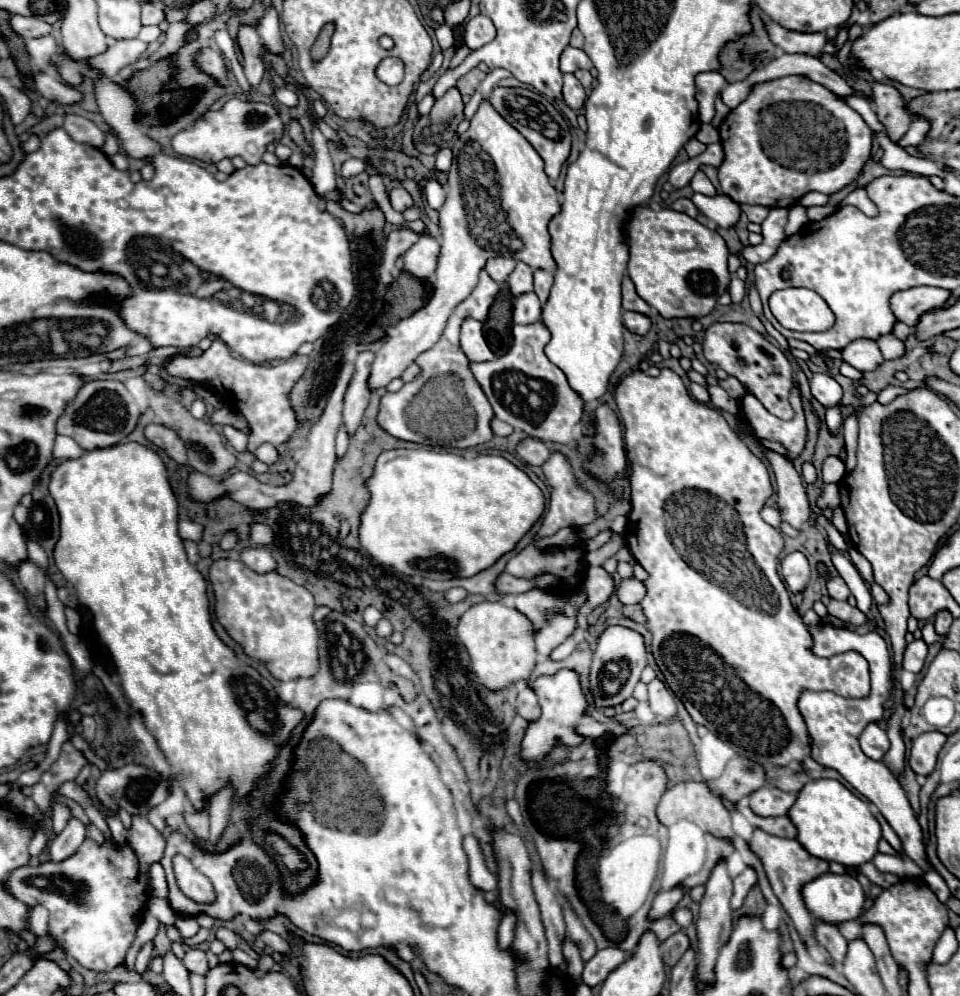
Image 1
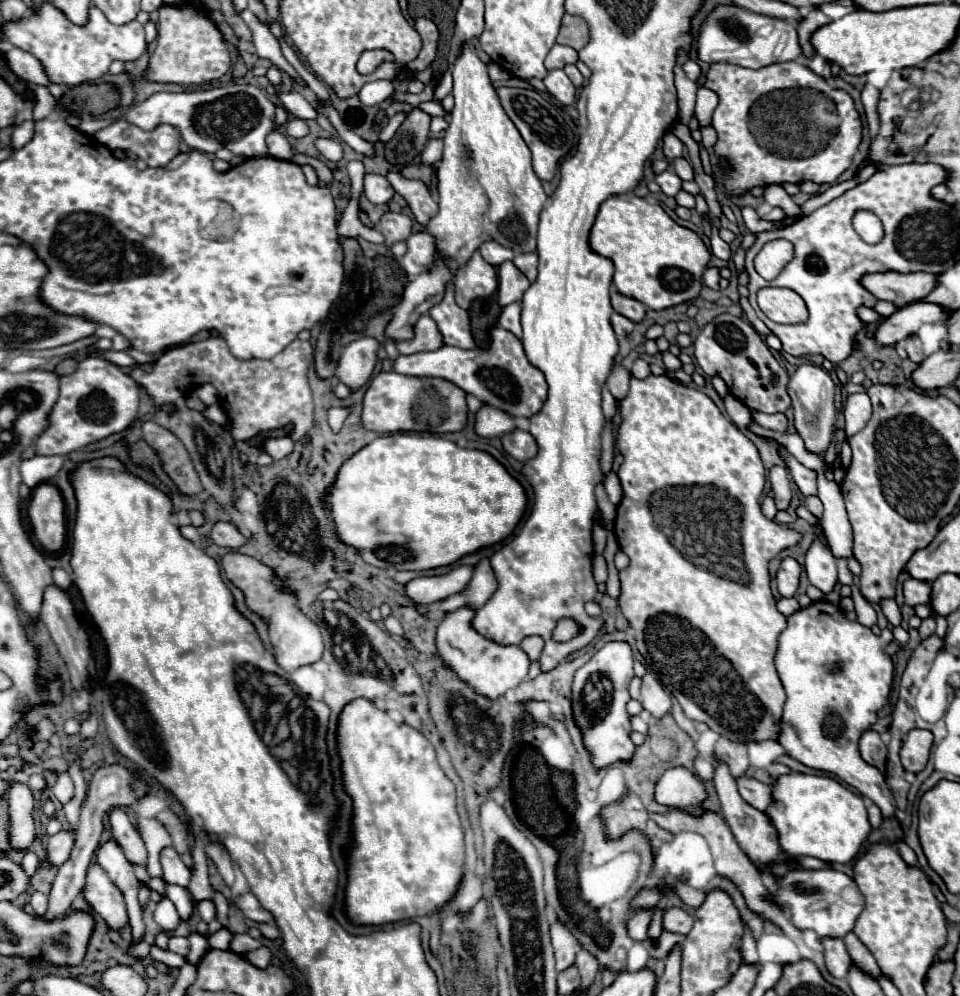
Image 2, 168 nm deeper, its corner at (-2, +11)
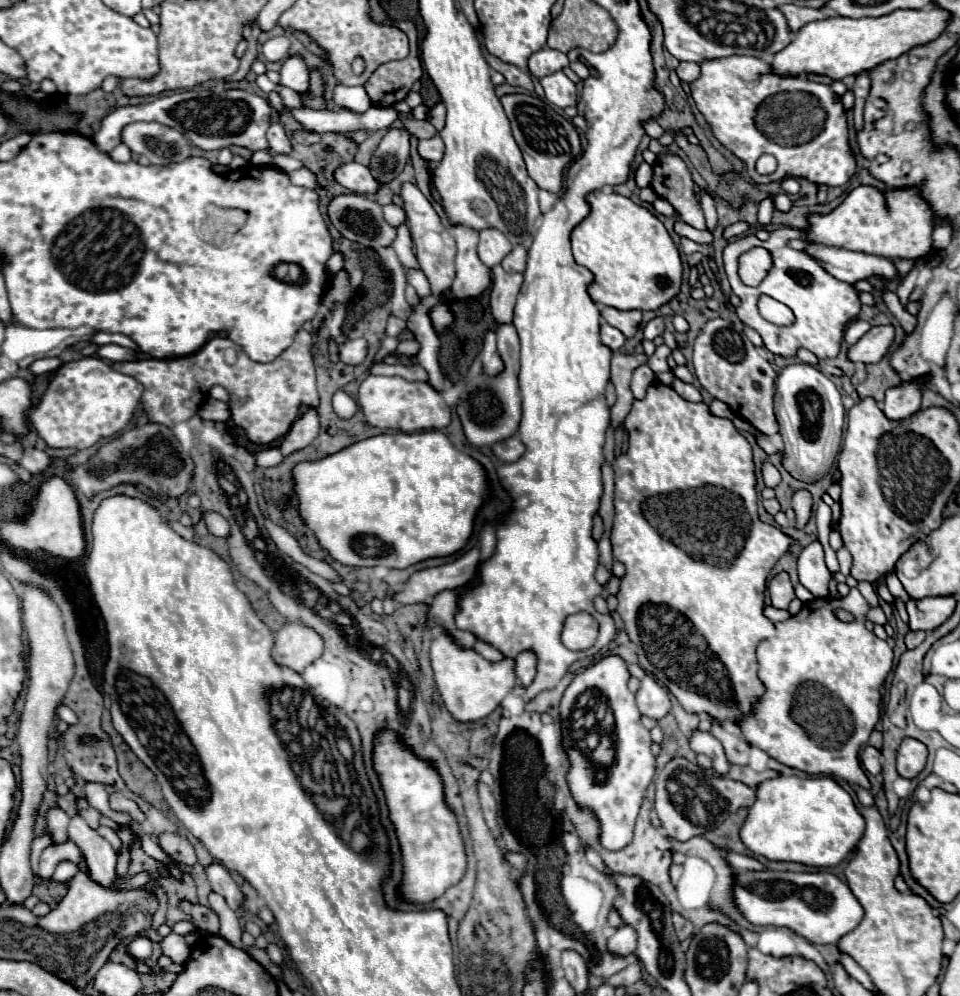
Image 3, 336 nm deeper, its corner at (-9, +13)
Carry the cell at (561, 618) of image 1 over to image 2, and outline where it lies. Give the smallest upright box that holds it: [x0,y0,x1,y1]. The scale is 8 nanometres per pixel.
[520,636,544,660]

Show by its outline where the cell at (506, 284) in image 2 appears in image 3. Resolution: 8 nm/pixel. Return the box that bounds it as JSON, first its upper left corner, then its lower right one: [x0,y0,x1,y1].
[489,266,523,324]

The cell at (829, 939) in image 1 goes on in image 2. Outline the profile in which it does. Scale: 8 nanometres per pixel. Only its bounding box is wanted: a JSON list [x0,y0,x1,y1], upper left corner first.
[822,938,850,978]

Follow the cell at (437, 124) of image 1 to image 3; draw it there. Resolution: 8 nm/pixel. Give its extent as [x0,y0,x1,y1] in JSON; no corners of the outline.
[369,128,411,186]

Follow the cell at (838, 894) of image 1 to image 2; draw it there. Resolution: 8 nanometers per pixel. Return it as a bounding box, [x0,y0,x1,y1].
[774,868,862,938]

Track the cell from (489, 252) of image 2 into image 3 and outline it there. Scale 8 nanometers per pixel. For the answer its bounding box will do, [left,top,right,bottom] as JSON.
[477,228,511,268]

